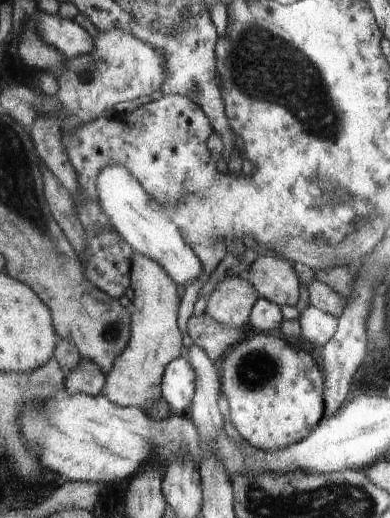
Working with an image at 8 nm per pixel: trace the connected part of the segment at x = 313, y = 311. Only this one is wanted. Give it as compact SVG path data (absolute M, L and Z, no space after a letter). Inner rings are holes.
M312 304L300 312L298 318L301 335L307 342L322 347L333 335L337 328L337 319L332 314L324 313Z

